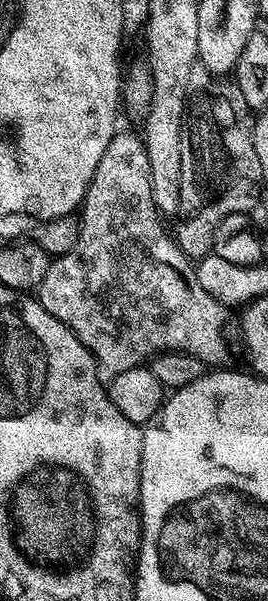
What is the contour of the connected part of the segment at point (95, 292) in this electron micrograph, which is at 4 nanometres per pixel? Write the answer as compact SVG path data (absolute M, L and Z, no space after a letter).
M114 132L111 143L107 143L107 151L103 151L103 159L99 159L99 167L95 167L95 175L85 192L85 200L79 206L79 228L77 230L77 241L62 257L52 258L49 262L47 275L36 282L35 300L59 323L63 323L91 351L91 355L97 361L97 374L103 383L108 383L115 379L115 375L123 375L123 371L131 371L144 366L154 355L164 353L190 353L205 362L209 367L221 367L226 364L229 351L225 347L225 313L226 306L216 301L210 293L203 291L203 287L197 278L196 268L191 264L190 258L180 249L174 240L165 235L164 229L157 223L159 214L153 203L151 195L151 167L147 163L147 151L140 136L133 136L129 133Z

